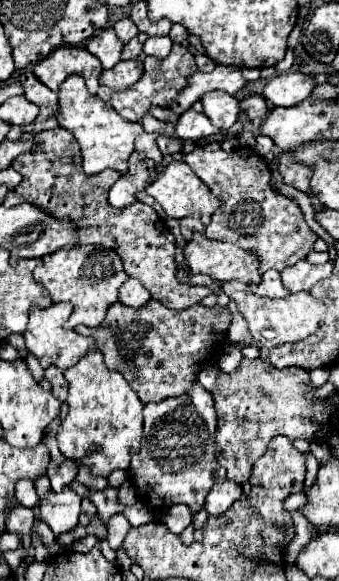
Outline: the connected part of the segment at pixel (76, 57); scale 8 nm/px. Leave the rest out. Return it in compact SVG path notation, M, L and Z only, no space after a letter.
M62 45L60 49L52 51L44 61L38 61L32 67L32 71L54 93L58 91L60 83L68 75L78 73L86 79L86 87L94 95L100 87L100 73L104 69L102 69L100 61L96 61L96 57L92 57L92 53L88 53L88 49L84 45Z

